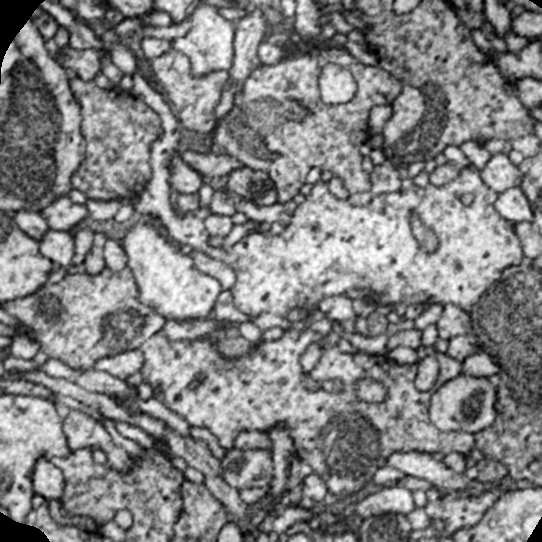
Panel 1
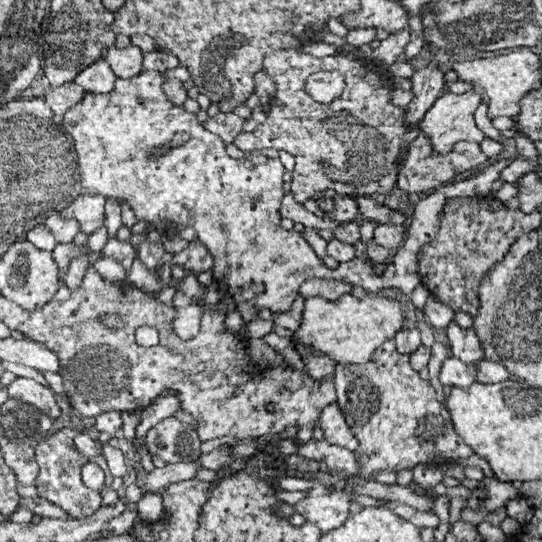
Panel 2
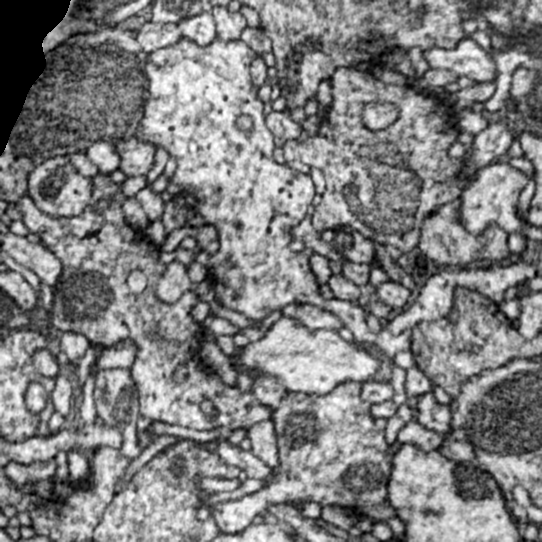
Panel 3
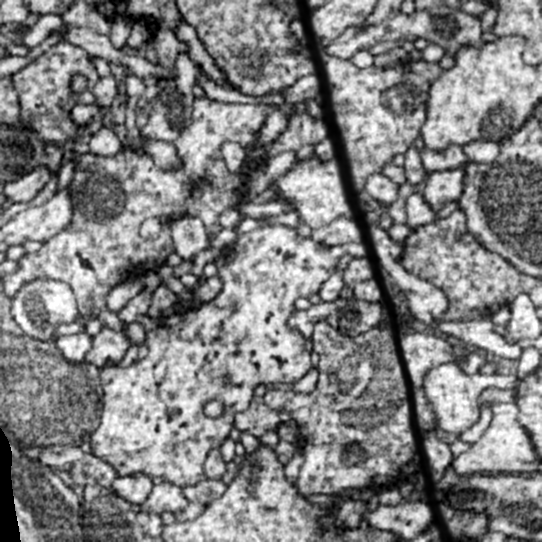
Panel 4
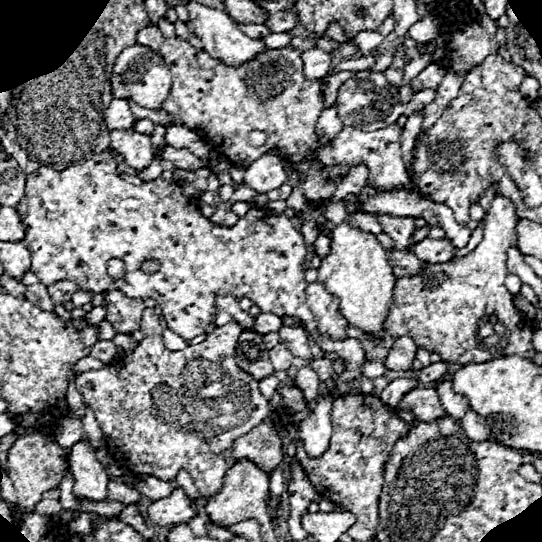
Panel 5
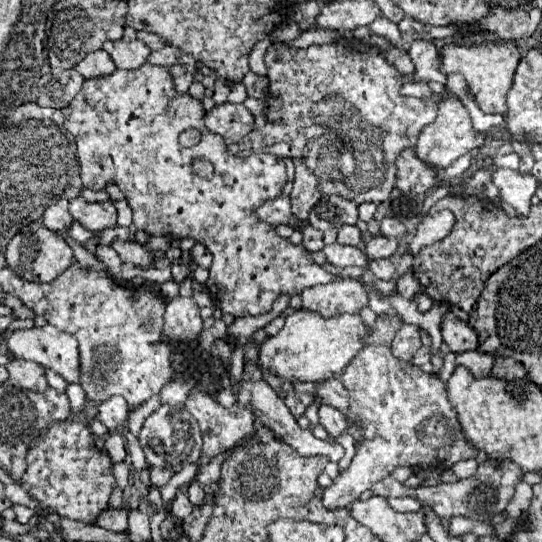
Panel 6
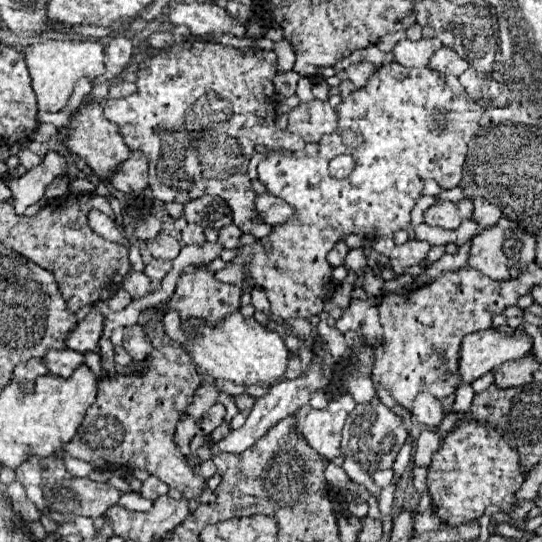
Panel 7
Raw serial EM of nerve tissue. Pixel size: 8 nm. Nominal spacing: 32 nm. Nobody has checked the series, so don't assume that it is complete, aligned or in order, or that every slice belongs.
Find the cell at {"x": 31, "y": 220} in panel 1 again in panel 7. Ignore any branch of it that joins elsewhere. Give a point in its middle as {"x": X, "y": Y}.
{"x": 30, "y": 370}

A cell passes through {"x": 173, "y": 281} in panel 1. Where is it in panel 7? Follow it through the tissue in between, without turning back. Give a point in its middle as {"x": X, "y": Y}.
{"x": 239, "y": 350}

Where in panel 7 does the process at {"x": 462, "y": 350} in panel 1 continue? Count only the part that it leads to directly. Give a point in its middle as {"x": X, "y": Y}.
{"x": 486, "y": 214}

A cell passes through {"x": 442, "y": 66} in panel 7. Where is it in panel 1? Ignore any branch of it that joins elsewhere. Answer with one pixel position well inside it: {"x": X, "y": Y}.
{"x": 514, "y": 206}

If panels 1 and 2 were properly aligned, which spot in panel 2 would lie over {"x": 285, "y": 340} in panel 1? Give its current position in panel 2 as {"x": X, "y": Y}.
{"x": 222, "y": 322}

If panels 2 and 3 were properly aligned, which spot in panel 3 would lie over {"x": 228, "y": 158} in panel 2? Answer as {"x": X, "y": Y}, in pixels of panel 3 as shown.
{"x": 271, "y": 162}

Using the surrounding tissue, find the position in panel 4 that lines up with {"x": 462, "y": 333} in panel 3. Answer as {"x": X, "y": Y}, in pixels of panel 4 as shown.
{"x": 459, "y": 279}

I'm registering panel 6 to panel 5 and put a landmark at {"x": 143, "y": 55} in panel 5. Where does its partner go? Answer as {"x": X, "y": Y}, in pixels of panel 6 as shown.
{"x": 19, "y": 268}

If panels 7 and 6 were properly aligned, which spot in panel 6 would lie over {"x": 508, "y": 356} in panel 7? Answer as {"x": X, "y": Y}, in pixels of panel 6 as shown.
{"x": 33, "y": 356}

